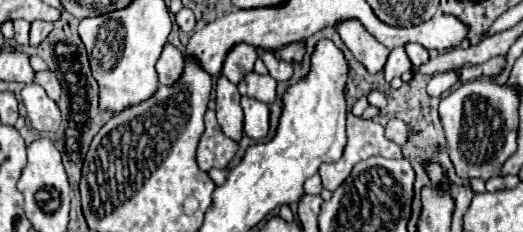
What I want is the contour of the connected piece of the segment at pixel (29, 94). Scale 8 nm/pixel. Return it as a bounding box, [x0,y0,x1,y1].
[20,85,60,133]

